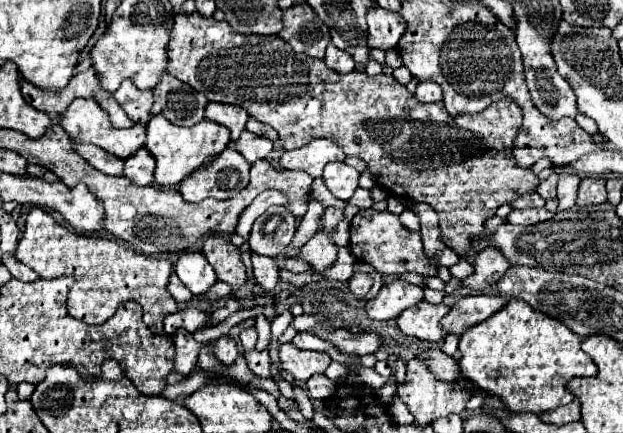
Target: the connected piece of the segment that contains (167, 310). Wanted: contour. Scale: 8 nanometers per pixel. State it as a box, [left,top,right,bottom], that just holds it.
[16,208,178,334]

